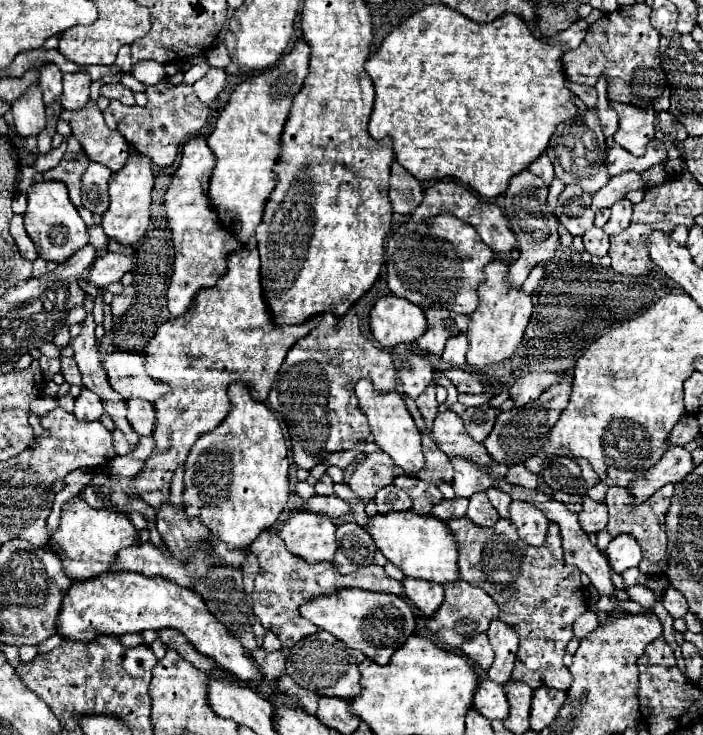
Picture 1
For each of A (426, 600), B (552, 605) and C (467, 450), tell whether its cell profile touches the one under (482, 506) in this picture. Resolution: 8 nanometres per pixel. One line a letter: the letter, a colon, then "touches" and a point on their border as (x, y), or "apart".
A: apart
B: touches (479, 525)
C: apart

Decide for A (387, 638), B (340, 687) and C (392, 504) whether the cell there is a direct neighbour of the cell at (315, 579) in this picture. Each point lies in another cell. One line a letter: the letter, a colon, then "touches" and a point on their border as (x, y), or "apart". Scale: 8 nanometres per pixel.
A: touches (335, 591)
B: touches (304, 638)
C: apart

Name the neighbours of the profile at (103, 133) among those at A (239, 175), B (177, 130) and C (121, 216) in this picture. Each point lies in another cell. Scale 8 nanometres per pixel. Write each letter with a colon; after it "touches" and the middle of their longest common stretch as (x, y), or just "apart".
A: apart
B: touches (125, 138)
C: touches (124, 164)

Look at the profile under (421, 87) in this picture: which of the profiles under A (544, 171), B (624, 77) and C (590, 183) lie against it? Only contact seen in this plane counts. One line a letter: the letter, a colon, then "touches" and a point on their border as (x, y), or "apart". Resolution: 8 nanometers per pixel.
A: touches (535, 159)
B: touches (562, 68)
C: touches (555, 129)

